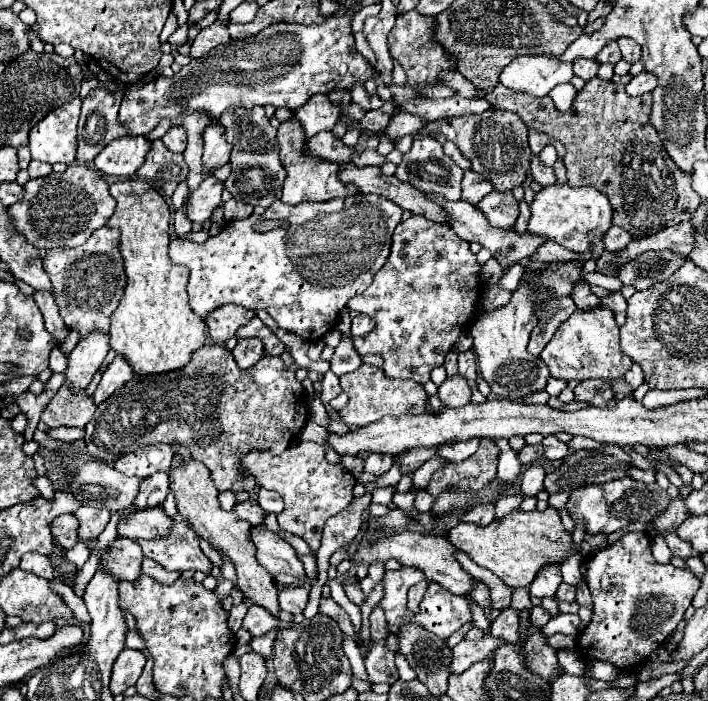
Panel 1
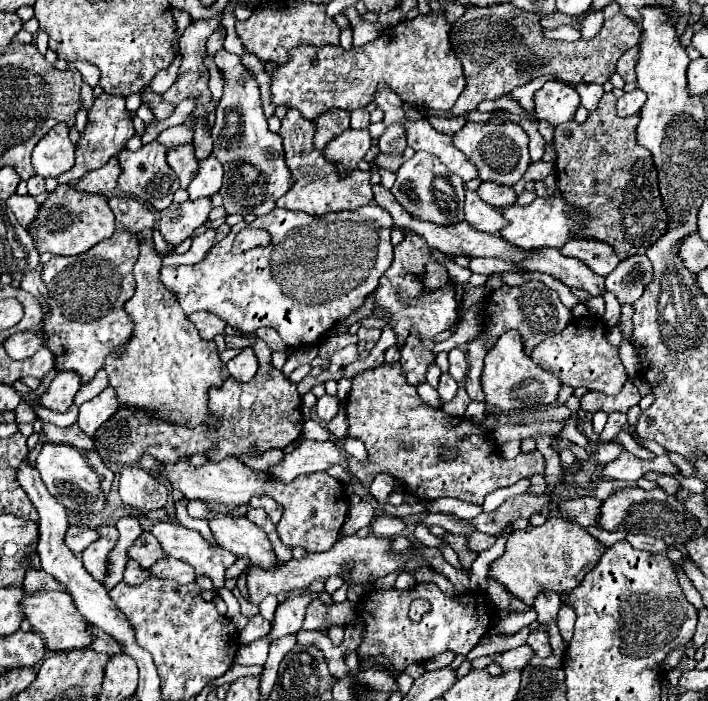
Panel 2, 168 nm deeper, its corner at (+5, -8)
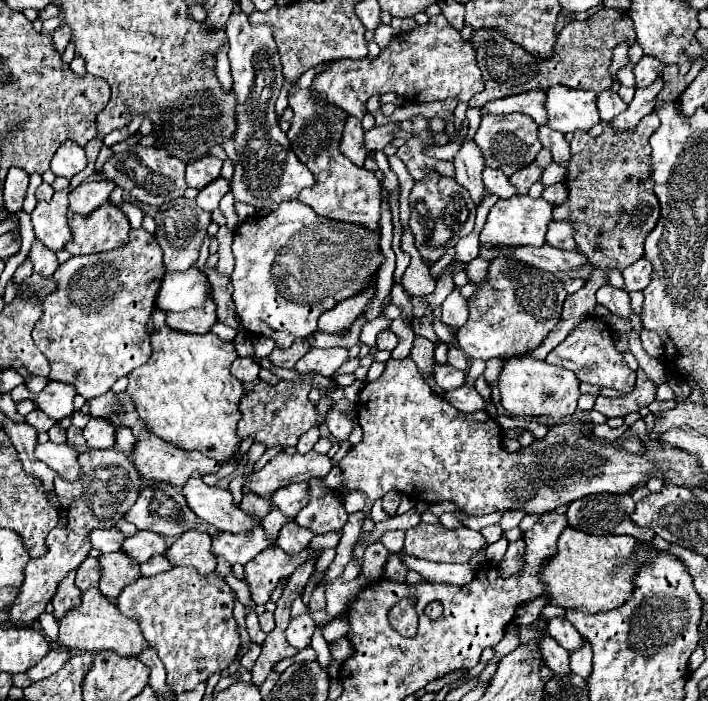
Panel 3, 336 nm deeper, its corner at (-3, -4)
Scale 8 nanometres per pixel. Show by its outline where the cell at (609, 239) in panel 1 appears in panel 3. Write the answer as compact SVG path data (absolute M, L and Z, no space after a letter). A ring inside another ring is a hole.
M552 220L548 232L546 232L546 242L554 248L564 248L564 250L574 250L574 229L572 222L568 220Z

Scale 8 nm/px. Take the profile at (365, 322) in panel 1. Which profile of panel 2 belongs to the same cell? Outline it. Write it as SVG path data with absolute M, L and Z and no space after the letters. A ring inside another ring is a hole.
M360 328L358 330L358 340L362 346L370 346L370 344L376 344L380 338L380 330L374 330L374 328Z

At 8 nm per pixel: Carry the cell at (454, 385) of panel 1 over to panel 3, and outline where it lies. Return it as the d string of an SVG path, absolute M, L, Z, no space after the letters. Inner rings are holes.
M434 360L432 370L434 370L434 378L436 378L438 386L446 390L446 392L448 392L448 390L454 390L454 388L458 388L458 386L464 384L464 372L452 368L450 364L438 364L438 362Z

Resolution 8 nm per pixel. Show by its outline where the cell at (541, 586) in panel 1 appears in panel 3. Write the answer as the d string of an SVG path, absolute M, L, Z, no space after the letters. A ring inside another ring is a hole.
M554 618L548 622L548 628L546 628L548 636L552 636L562 648L566 648L568 652L574 652L576 648L582 648L584 644L584 638L576 632L576 628L572 624L568 624L564 618Z

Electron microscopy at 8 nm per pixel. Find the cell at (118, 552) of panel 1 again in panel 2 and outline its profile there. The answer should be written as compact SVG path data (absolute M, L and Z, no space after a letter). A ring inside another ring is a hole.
M128 560L126 570L124 570L124 582L126 582L128 586L138 586L138 584L142 584L146 578L148 578L148 572L142 570L134 560Z

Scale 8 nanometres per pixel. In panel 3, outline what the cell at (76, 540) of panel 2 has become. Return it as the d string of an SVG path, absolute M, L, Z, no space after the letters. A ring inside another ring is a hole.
M118 528L112 530L94 530L90 534L90 542L94 548L98 548L100 552L108 554L108 552L116 552L122 548L124 542L124 534Z

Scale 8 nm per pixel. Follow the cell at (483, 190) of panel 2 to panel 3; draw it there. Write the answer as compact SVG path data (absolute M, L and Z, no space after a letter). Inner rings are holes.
M532 162L528 168L522 168L520 172L512 174L512 176L510 176L510 182L518 188L518 192L520 192L520 196L522 196L522 194L528 194L528 188L530 188L536 180L540 180L542 172L544 172L544 168L540 168L536 162Z

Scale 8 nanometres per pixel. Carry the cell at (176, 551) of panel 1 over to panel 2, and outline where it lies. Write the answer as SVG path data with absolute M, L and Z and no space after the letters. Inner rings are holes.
M144 532L144 534L132 544L132 548L130 548L128 552L130 552L130 558L136 560L142 568L150 568L152 564L156 564L156 560L164 558L164 552L162 552L158 540L156 540L150 532Z

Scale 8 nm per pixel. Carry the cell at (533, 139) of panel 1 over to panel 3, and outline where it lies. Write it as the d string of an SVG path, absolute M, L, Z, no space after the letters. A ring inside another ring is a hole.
M558 182L558 184L552 184L552 186L546 186L544 188L544 192L542 192L542 198L546 200L546 202L550 202L550 204L560 204L560 202L564 202L566 198L568 198L568 188L566 188L566 184L564 182Z

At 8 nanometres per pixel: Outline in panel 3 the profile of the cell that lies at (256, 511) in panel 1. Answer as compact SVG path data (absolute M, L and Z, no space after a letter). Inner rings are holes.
M292 522L292 524L286 524L286 526L280 530L276 544L278 544L284 552L288 552L290 556L296 556L296 554L302 552L304 548L308 548L308 544L310 544L312 538L314 538L314 536L312 536L312 532L308 532L308 528L300 528L298 524Z

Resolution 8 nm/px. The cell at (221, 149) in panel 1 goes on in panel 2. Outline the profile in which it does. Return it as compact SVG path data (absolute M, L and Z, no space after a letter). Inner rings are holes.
M210 154L206 160L200 160L198 174L190 182L188 194L190 196L212 196L212 194L216 194L222 186L222 174L224 174L222 164L216 160L214 154Z

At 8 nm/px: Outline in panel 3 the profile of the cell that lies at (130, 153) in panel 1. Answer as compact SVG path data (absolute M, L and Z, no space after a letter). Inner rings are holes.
M104 178L92 180L92 182L82 182L80 186L76 186L70 192L68 208L70 208L70 212L76 212L80 216L88 216L96 208L100 208L100 204L108 202L112 190L114 190L114 184Z

